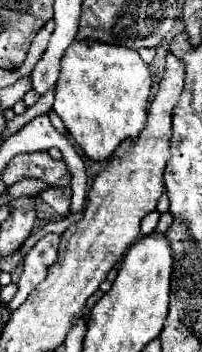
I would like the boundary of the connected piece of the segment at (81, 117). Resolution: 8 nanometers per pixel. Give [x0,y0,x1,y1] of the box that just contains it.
[54,40,152,162]

